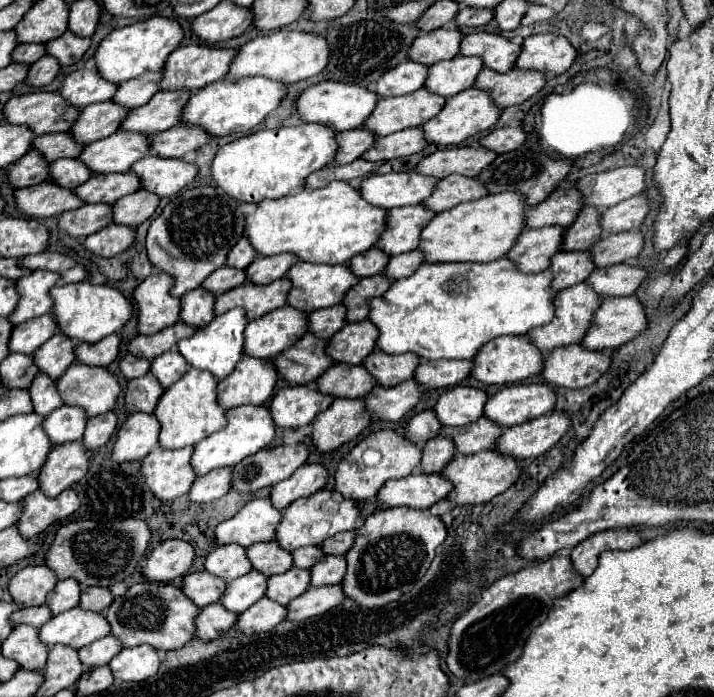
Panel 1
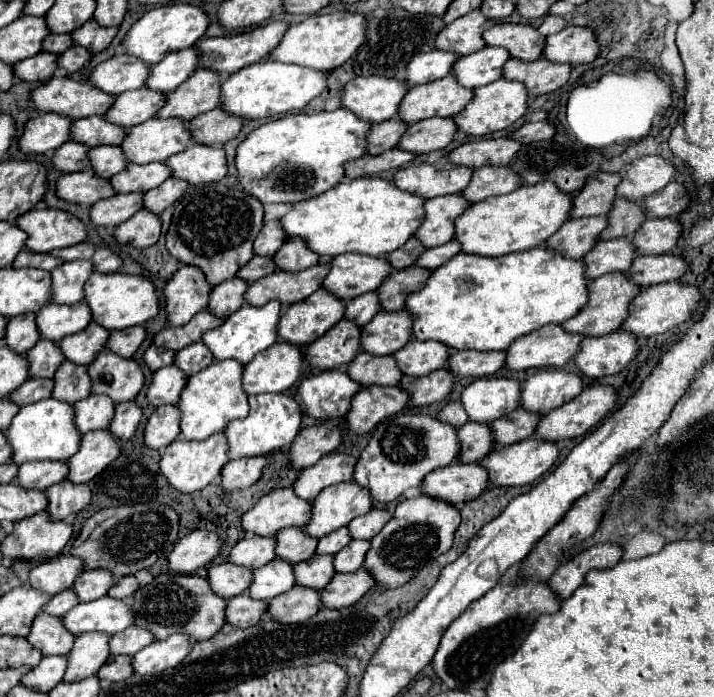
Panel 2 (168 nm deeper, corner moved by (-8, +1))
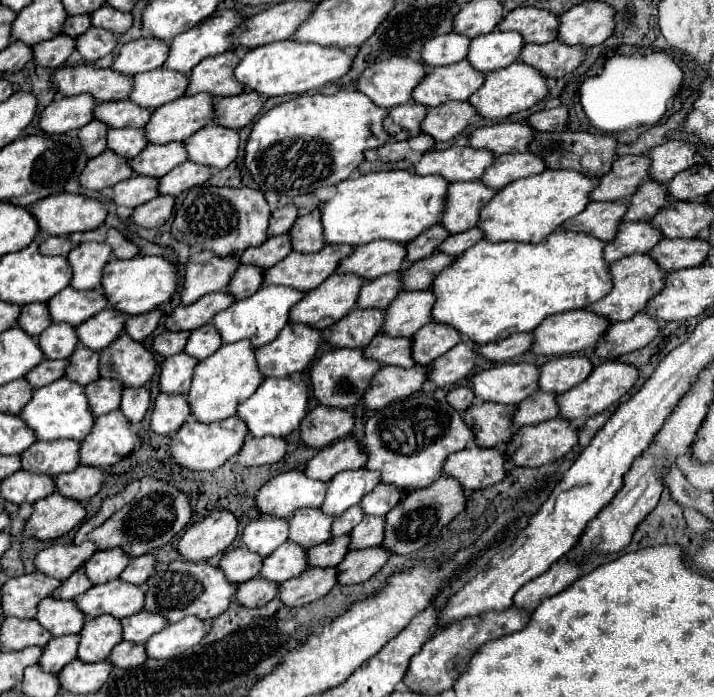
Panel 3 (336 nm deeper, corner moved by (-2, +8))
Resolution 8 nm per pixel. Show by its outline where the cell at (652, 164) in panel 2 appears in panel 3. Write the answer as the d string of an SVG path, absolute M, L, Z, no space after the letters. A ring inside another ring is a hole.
M668 140L660 146L650 148L648 180L654 180L658 184L670 182L678 172L694 164L692 156L694 156L694 146L686 142L676 142L676 140Z

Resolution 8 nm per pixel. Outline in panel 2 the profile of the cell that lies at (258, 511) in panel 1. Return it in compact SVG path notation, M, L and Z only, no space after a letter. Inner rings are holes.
M292 487L264 495L244 517L242 527L250 533L272 537L284 527L304 527L312 517L312 503L300 499Z

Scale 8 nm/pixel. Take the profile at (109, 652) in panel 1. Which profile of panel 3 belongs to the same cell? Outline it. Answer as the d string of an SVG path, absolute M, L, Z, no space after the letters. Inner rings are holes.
M138 612L134 616L122 618L122 640L126 642L134 642L134 644L144 644L152 634L160 632L166 622L164 618L160 618L160 614L152 614L152 612Z

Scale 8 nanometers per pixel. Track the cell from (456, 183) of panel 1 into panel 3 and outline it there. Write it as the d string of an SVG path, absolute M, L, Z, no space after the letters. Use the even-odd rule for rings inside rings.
M528 152L502 154L502 156L494 158L494 162L492 162L492 166L488 166L488 170L484 170L480 182L492 190L500 190L514 180L520 180L520 178L526 178L532 174L540 174L544 170L546 170L546 166L534 154L528 154Z

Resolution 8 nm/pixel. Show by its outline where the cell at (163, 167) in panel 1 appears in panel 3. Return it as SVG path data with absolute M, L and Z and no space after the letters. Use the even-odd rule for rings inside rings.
M204 126L184 140L188 160L200 166L226 168L238 156L238 132L222 126Z

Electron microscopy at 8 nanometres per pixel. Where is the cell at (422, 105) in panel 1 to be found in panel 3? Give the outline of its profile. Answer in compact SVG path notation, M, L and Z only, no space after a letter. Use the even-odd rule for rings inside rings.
M466 60L452 66L428 68L422 82L414 88L412 100L426 108L440 106L448 100L466 102L484 82L484 74L472 70Z

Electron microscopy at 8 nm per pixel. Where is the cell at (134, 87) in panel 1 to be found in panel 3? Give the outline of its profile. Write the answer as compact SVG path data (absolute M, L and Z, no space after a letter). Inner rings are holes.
M222 10L222 14L210 16L188 32L172 38L164 68L176 70L180 74L190 74L190 70L202 58L222 54L230 48L228 32L240 22L242 16L236 10Z

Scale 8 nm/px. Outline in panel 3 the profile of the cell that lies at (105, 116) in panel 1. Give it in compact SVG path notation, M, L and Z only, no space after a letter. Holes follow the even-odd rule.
M156 68L150 72L134 74L134 88L128 100L142 108L158 108L170 100L180 98L186 86L188 86L188 76Z

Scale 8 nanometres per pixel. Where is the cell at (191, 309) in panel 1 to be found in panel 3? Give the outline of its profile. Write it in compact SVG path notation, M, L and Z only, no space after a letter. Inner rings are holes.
M238 266L238 270L234 272L234 276L230 278L226 292L230 296L234 296L234 300L242 300L252 296L258 288L260 288L260 278L262 272L256 270L256 266Z

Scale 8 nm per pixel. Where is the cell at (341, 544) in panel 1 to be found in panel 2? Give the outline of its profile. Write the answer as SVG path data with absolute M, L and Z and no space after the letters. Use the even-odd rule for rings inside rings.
M374 507L370 513L356 517L348 525L352 539L372 539L386 525L386 521L390 521L390 517L392 513L380 507Z

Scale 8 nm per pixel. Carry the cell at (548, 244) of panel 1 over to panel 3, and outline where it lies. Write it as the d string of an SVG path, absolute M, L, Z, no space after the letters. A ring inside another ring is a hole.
M590 202L580 214L562 224L564 230L586 232L602 242L610 242L624 216L626 204L622 202Z

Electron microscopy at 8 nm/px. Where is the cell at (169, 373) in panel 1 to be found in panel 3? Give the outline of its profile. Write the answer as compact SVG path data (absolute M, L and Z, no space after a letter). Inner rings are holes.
M206 324L198 330L194 330L188 336L188 342L184 346L184 352L196 360L208 358L212 352L216 352L222 346L220 334L216 334L216 328L212 324Z

